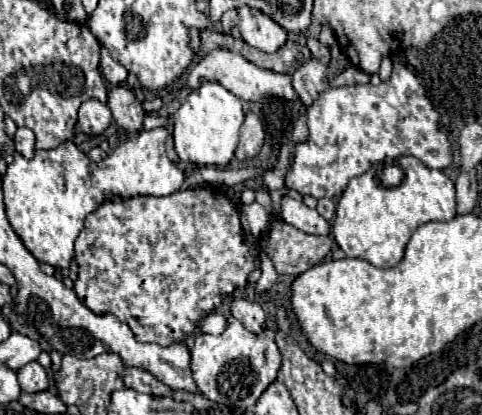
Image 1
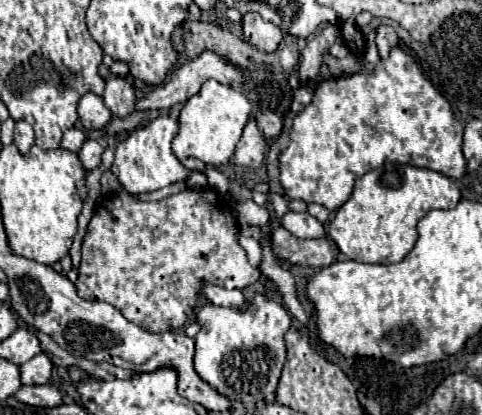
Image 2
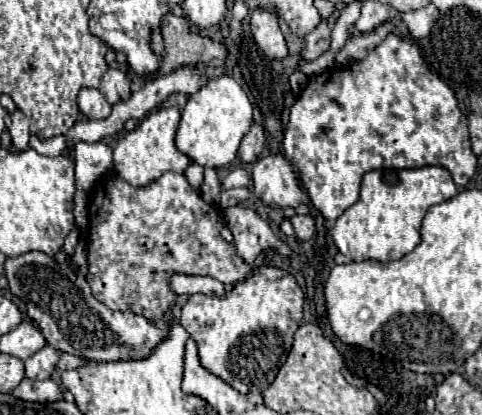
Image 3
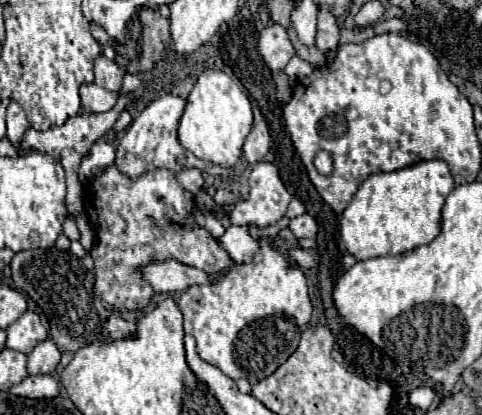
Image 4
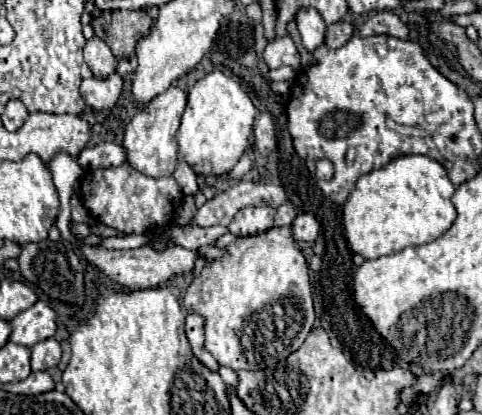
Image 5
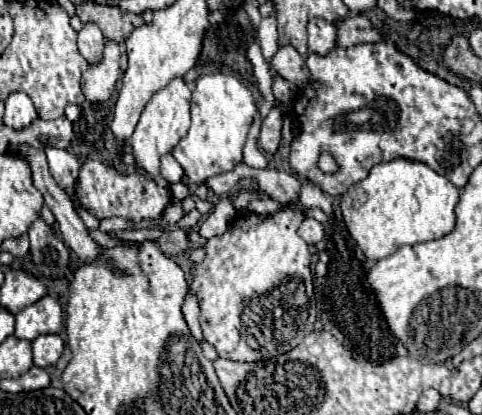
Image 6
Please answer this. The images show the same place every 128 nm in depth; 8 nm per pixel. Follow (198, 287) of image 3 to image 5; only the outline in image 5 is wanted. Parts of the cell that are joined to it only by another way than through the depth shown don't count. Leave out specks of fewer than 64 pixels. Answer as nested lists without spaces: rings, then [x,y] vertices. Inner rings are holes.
[[[82,246],[82,254],[88,262],[98,266],[110,280],[130,288],[130,290],[144,290],[156,288],[166,284],[170,278],[186,274],[194,270],[194,262],[198,254],[194,250],[186,250],[182,246],[170,246],[162,252],[154,248],[138,248],[138,250],[104,250],[102,246]]]

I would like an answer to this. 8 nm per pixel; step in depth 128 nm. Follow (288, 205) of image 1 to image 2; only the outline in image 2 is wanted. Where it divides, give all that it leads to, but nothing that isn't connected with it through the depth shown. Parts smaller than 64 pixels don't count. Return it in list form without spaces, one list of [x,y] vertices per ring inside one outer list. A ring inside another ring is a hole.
[[[288,210],[280,218],[280,224],[298,238],[322,238],[322,236],[326,236],[324,224],[318,222],[314,216],[310,216],[308,212],[292,212],[292,210]]]

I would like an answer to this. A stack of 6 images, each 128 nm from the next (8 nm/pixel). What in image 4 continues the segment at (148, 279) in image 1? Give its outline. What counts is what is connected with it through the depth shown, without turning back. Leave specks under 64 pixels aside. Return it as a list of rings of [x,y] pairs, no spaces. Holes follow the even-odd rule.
[[[112,166],[112,168],[106,168],[92,182],[88,190],[88,198],[90,198],[90,204],[86,206],[86,214],[88,214],[88,220],[96,228],[96,246],[90,250],[90,256],[94,260],[94,274],[96,274],[94,292],[114,310],[138,312],[150,304],[154,290],[138,272],[138,268],[148,266],[150,262],[178,260],[182,264],[200,268],[210,276],[218,276],[232,266],[232,258],[228,256],[228,252],[220,248],[220,242],[206,228],[194,222],[194,210],[196,210],[194,194],[192,192],[186,194],[186,190],[180,186],[172,170],[158,168],[132,180],[124,176],[116,166]]]

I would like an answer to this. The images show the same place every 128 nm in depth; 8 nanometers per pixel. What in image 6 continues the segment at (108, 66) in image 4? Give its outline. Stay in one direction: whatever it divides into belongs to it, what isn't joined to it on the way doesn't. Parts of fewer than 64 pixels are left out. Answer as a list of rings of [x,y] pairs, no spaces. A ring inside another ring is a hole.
[[[88,22],[82,26],[82,30],[78,34],[78,50],[90,64],[100,62],[102,52],[104,52],[104,44],[106,44],[106,38],[96,24]]]

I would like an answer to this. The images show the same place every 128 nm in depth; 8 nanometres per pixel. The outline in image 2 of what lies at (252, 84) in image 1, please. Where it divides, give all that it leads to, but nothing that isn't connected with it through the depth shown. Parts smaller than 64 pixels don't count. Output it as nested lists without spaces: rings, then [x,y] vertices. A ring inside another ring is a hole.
[[[206,50],[206,52],[202,52],[198,58],[182,64],[182,66],[168,78],[168,82],[162,82],[164,86],[156,86],[156,88],[154,88],[152,92],[148,92],[142,100],[138,100],[136,110],[170,108],[170,106],[174,106],[174,104],[178,104],[178,102],[186,102],[186,100],[188,100],[190,96],[194,96],[194,94],[200,90],[200,86],[202,86],[206,80],[210,80],[210,78],[216,78],[220,84],[230,84],[230,86],[244,86],[244,84],[248,82],[248,76],[246,76],[246,72],[244,72],[242,68],[226,62],[226,60],[224,60],[222,56],[218,56],[216,52]]]

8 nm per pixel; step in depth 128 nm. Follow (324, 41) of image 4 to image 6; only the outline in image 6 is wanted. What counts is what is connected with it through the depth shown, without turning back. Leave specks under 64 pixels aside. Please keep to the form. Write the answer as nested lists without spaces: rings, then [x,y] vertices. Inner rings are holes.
[[[358,14],[358,16],[348,16],[344,18],[338,26],[338,38],[336,44],[342,48],[362,44],[362,42],[376,42],[382,40],[382,34],[378,28],[374,28],[368,20],[368,16]]]

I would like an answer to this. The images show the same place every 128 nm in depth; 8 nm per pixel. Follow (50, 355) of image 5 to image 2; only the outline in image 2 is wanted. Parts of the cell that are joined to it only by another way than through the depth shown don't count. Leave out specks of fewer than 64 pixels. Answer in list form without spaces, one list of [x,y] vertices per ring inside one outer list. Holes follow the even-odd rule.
[[[38,354],[20,366],[20,378],[22,378],[22,384],[26,386],[48,384],[50,372],[52,372],[52,362],[44,354]]]

